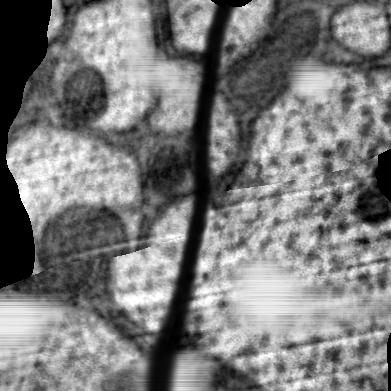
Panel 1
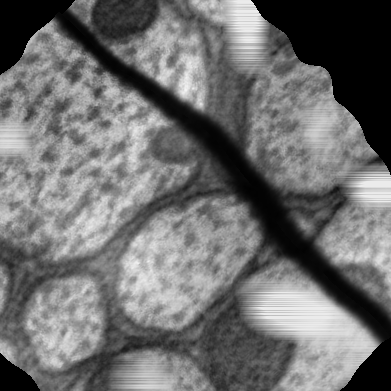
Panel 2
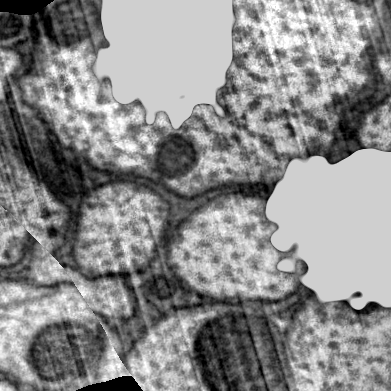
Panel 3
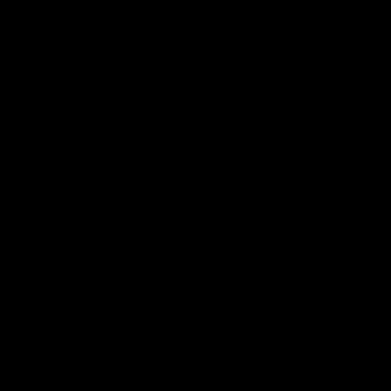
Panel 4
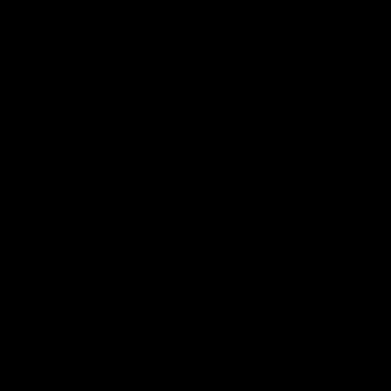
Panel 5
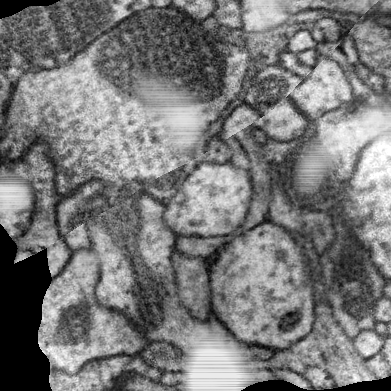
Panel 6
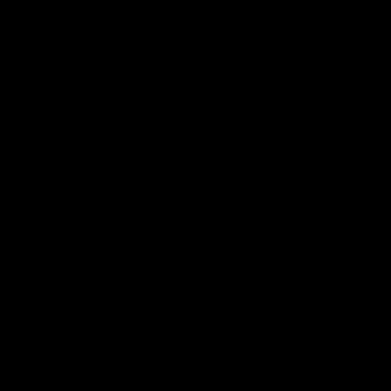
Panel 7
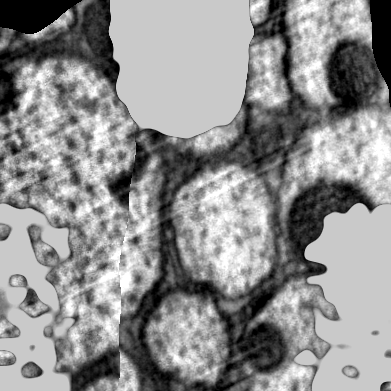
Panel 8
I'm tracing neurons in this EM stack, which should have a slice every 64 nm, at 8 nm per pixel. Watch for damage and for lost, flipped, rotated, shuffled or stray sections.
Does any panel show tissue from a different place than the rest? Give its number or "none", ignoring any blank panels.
6

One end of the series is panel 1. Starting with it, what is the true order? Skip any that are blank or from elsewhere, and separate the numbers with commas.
1, 8, 3, 2

